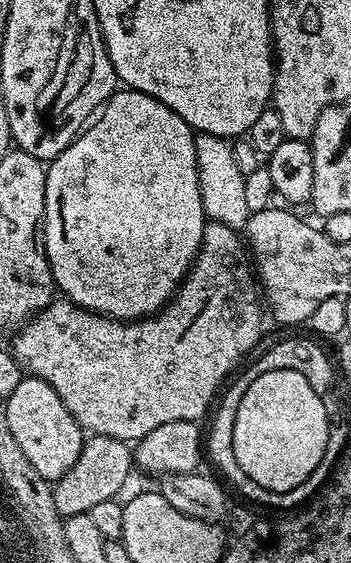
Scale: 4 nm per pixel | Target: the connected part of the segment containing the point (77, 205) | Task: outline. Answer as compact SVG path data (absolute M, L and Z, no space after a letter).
M118 88L113 91L96 117L74 138L72 144L58 158L48 163L45 171L45 255L53 273L53 285L60 293L61 290L65 293L62 295L68 301L84 310L93 310L96 314L105 314L109 318L136 320L156 314L177 293L178 286L188 274L197 250L201 247L207 221L195 160L196 143L193 127L188 126L175 112L171 112L167 104L138 90Z

